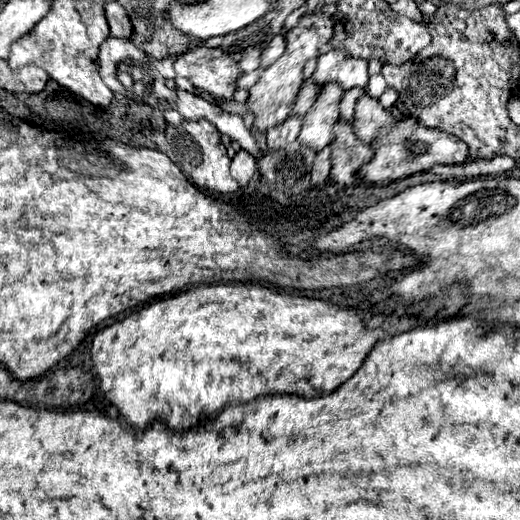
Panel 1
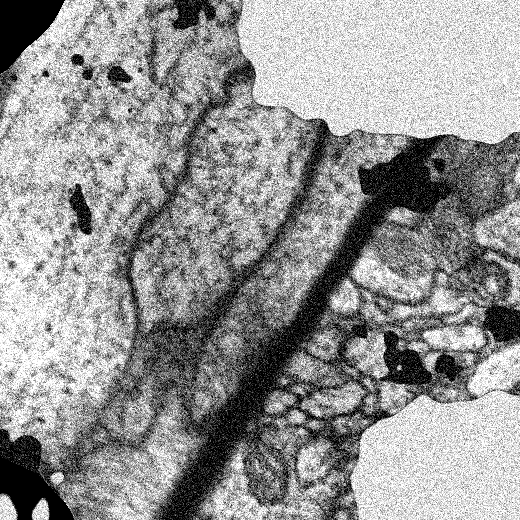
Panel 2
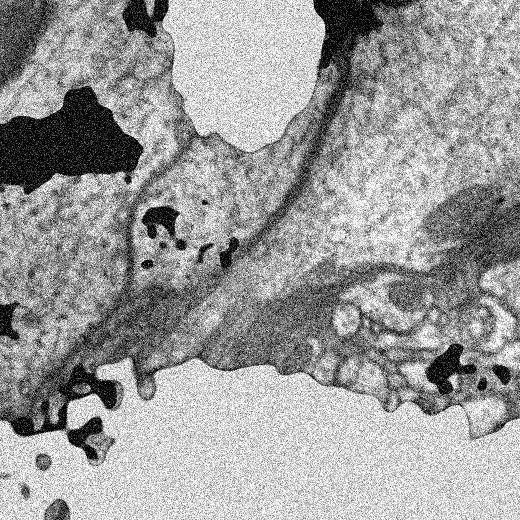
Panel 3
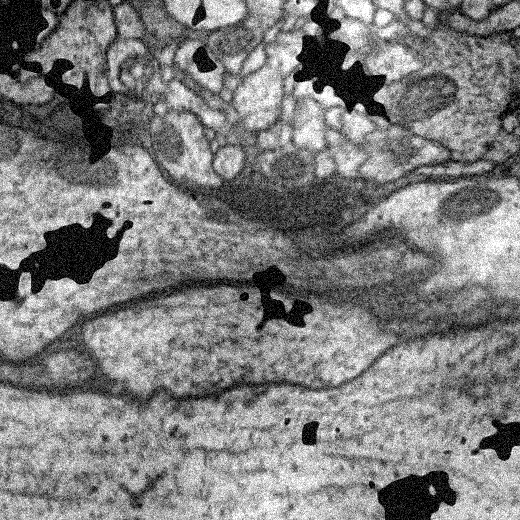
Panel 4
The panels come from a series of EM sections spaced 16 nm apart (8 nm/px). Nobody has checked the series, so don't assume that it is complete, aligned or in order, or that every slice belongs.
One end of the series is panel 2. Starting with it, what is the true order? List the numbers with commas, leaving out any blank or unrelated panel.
2, 3, 4, 1

